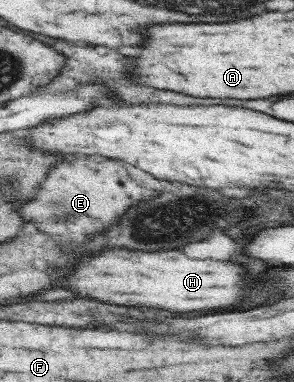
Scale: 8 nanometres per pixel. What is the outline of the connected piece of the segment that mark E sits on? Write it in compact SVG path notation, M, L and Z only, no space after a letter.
M85 154L68 155L66 161L56 163L49 169L46 179L39 185L37 194L32 199L22 200L18 205L24 219L38 225L40 231L54 235L56 239L78 239L82 241L86 235L106 229L130 209L130 205L138 205L140 201L150 199L161 193L158 189L150 189L140 181L130 181L130 175L122 161L94 161Z

